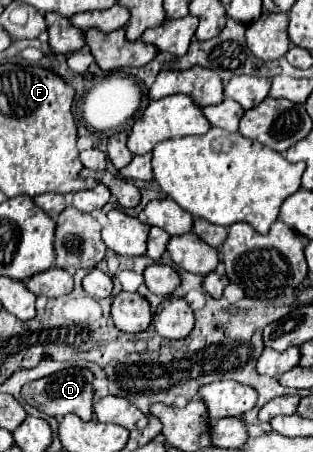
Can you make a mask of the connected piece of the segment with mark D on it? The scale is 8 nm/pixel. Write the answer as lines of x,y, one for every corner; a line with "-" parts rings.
71,366
71,368
65,368
65,370
59,370
51,376
45,376
45,378
39,378
35,382
29,382
23,386
21,394
23,398
35,406
37,410
41,410
43,414
49,414
49,416
65,416
65,414
77,414
81,420
91,420
93,418
93,380
95,380
95,374
89,370
89,368
77,368
77,366

